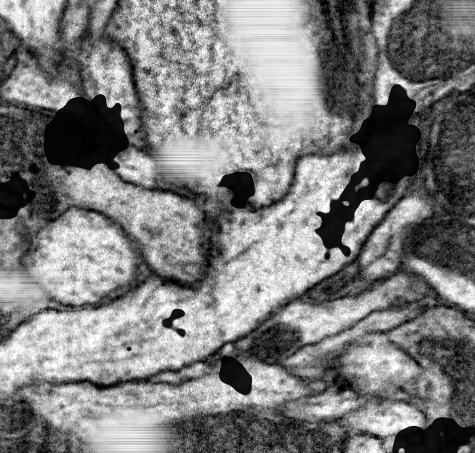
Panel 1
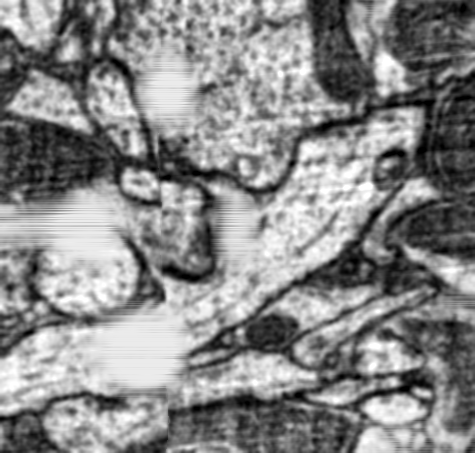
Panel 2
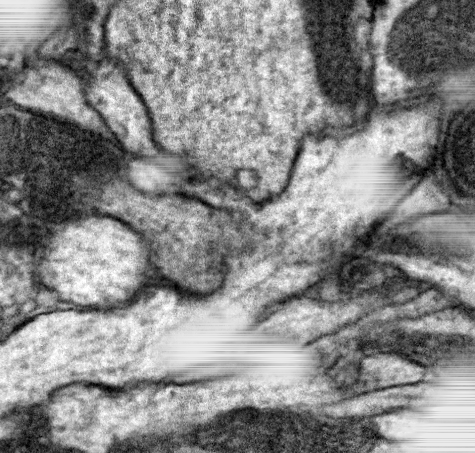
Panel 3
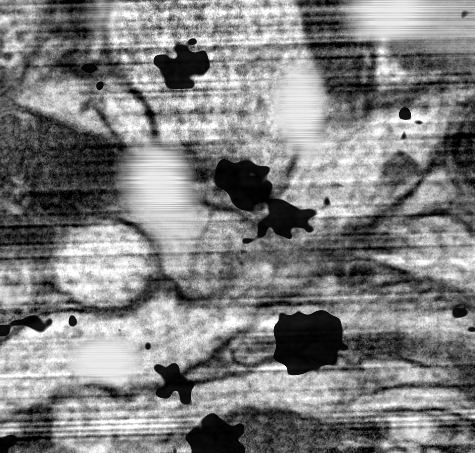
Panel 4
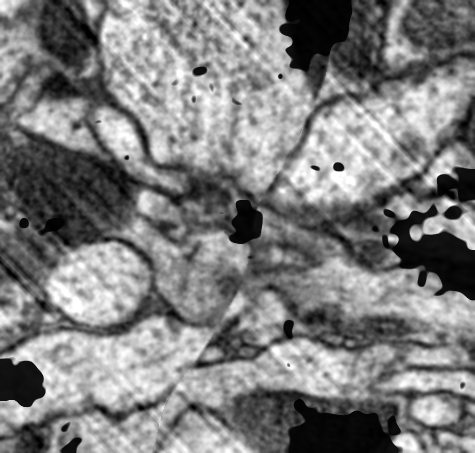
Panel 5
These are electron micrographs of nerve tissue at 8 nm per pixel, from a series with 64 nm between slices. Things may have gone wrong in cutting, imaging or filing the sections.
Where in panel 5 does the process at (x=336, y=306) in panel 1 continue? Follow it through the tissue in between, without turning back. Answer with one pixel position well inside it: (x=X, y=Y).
(x=267, y=320)

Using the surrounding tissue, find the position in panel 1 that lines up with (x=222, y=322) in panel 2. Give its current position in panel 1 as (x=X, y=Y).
(x=223, y=335)

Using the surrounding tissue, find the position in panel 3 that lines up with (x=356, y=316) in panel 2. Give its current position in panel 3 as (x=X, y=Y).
(x=357, y=329)

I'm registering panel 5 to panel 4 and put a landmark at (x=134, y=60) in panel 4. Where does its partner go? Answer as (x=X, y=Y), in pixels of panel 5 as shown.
(x=125, y=78)

